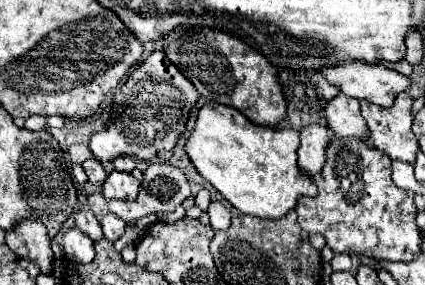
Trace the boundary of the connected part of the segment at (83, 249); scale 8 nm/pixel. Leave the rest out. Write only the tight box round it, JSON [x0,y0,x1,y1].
[62,226,94,264]

